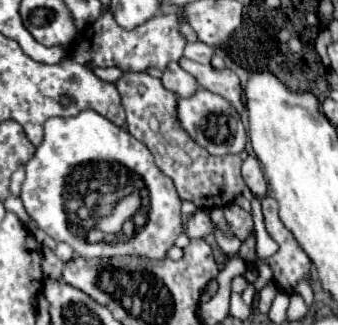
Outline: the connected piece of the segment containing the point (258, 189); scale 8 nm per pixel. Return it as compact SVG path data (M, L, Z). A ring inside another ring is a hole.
M249 155L245 161L243 161L243 179L247 183L247 187L251 189L251 193L255 197L263 197L267 193L267 181L265 181L265 175L261 171L261 165L259 165L259 159L255 155Z

